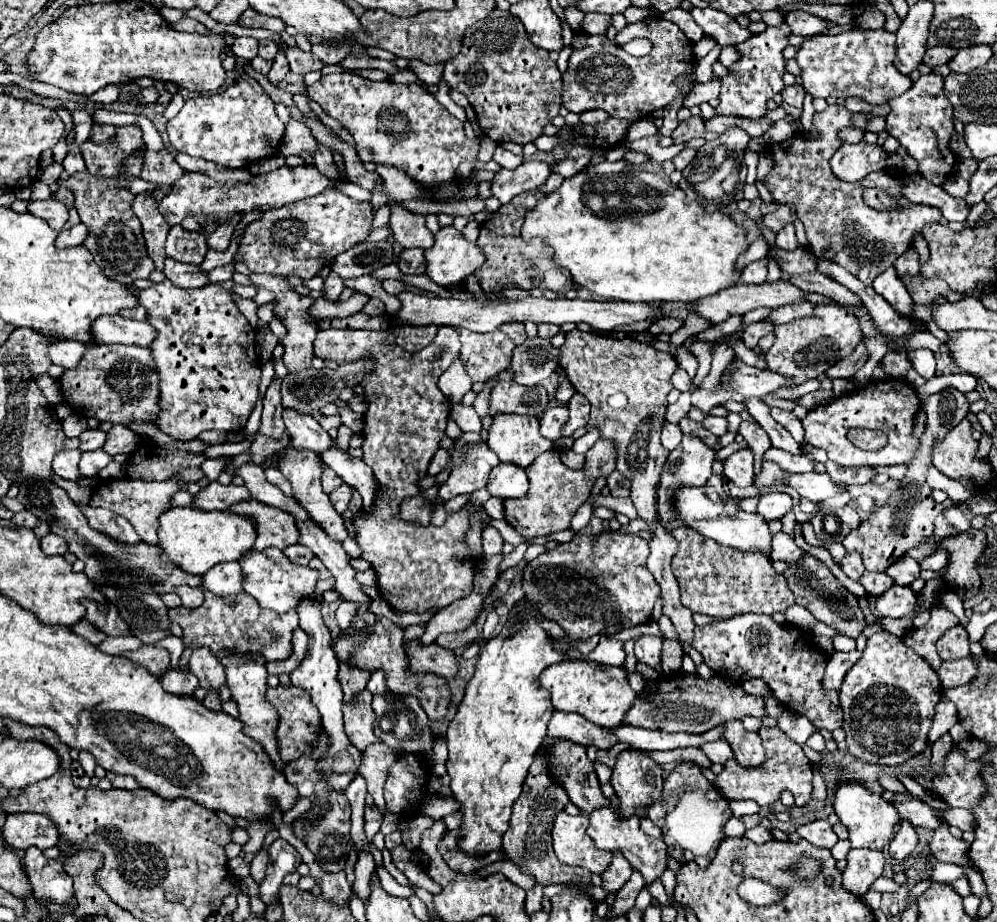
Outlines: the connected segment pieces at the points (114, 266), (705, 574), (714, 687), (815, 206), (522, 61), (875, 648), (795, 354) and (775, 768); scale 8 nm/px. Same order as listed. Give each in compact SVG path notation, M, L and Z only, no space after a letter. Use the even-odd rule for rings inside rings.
M131 155L125 161L125 171L121 171L121 175L117 177L119 185L109 185L105 177L89 175L89 171L79 171L65 181L69 191L73 191L75 209L81 215L81 223L91 231L83 245L93 253L95 263L105 271L105 275L123 285L133 285L135 279L149 279L149 273L155 269L145 249L141 223L131 209L135 195L127 189L133 179L141 177L141 169L143 157Z
M673 527L669 533L677 539L677 553L671 567L681 587L681 603L693 613L705 613L717 619L729 619L743 613L771 615L775 611L785 613L793 603L793 593L789 591L785 577L773 569L769 555L719 545L691 527Z
M683 671L669 675L665 681L659 681L661 691L649 701L645 693L639 693L637 701L625 715L627 725L637 725L645 729L659 729L659 731L685 731L685 733L705 733L719 723L729 719L741 719L745 715L761 718L765 715L763 697L747 695L741 685L733 683L731 679L721 679L715 675L709 681L703 681L699 675L685 675Z
M831 105L823 113L815 113L813 125L821 131L821 137L811 141L803 135L793 135L783 143L771 145L773 153L773 169L763 179L765 187L769 189L773 203L783 205L791 203L797 209L797 217L805 225L809 249L819 259L833 261L845 267L851 275L855 275L865 285L871 285L873 279L889 269L899 255L903 255L909 247L913 247L915 235L923 231L927 223L941 221L941 211L931 205L903 205L897 211L875 211L865 205L861 193L867 187L889 189L891 195L903 199L901 189L905 187L901 173L877 171L877 175L867 175L863 181L845 183L831 173L829 159L843 143L837 137L837 131L851 125L851 127L865 127L869 115L865 113L851 113L845 105ZM879 243L883 247L879 247ZM881 253L881 261L877 259ZM877 259L877 261L871 261Z
M493 9L487 19L465 31L461 53L445 63L443 79L461 91L477 113L477 121L495 143L531 143L561 107L561 73L547 51L529 43L523 23L509 11Z
M887 631L867 637L867 647L863 657L851 667L841 685L841 707L845 711L843 729L847 733L847 749L863 763L871 765L901 765L921 753L927 743L927 731L935 715L935 705L941 701L941 681L937 673L917 655L913 649L905 647L901 637L895 637Z
M835 303L815 305L813 315L805 319L795 319L785 325L777 325L773 333L775 333L775 343L767 351L765 361L773 373L779 373L785 379L789 379L789 383L785 383L785 389L793 389L825 373L831 365L851 355L863 339L863 331L857 317L837 307Z
M761 727L759 735L761 735L763 747L765 747L765 763L761 767L741 767L735 759L729 759L725 763L723 773L717 775L715 787L727 799L735 799L735 801L753 799L761 807L767 807L767 805L779 801L781 793L789 791L795 797L795 805L805 807L811 801L813 771L811 771L811 763L805 757L801 745L791 741L779 727Z

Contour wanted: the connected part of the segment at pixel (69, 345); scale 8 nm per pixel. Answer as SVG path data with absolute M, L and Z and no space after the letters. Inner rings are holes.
M57 341L57 343L49 345L51 363L61 365L63 369L77 367L83 353L85 353L85 345L77 343L77 341Z

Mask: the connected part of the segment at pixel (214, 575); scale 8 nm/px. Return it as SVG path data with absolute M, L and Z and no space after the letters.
M221 563L211 567L203 575L203 587L215 595L237 595L243 591L241 587L241 567L239 563Z

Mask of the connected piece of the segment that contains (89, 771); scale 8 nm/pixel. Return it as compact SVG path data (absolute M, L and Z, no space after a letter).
M81 751L79 753L79 765L83 767L83 771L85 771L85 775L87 777L93 777L93 771L95 771L95 757L91 755L91 753L87 753L87 751Z

